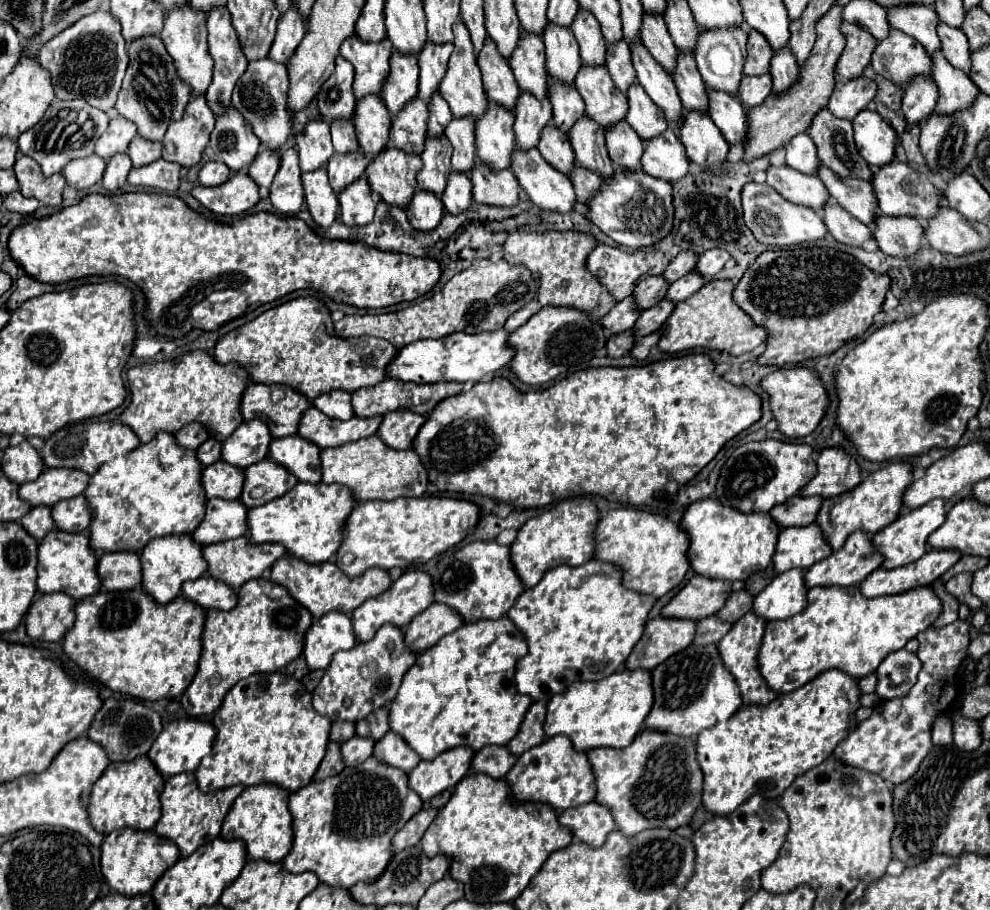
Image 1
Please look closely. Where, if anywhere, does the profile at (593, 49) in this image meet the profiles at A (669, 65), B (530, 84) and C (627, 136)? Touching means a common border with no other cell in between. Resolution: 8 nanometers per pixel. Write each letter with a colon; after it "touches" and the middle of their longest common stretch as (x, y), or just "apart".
A: apart
B: apart
C: apart

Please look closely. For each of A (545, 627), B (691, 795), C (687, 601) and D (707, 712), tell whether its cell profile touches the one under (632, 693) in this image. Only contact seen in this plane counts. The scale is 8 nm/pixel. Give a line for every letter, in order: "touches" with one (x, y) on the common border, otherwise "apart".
A: touches (585, 680)
B: touches (616, 747)
C: apart
D: touches (652, 699)

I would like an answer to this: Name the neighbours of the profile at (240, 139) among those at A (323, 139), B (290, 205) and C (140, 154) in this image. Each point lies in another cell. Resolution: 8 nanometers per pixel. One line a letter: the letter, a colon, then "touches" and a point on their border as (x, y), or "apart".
A: apart
B: apart
C: apart

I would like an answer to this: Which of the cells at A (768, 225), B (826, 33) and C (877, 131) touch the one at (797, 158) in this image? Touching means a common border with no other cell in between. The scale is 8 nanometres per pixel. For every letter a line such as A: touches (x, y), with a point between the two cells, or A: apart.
A: apart
B: touches (794, 136)
C: apart

